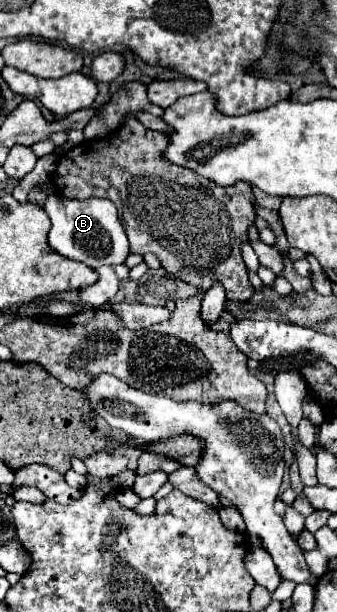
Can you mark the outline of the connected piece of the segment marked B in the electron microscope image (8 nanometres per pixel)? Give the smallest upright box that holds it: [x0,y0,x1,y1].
[44,194,130,268]

